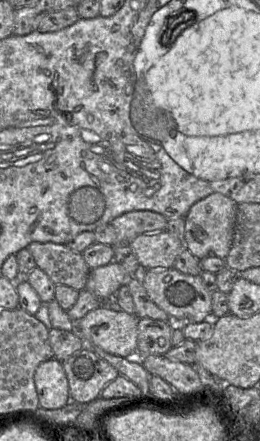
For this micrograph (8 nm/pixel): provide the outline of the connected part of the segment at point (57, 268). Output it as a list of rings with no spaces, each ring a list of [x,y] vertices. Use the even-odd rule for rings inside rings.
[[[33,242],[27,249],[36,265],[44,271],[55,285],[66,285],[76,291],[86,288],[91,269],[82,253],[70,249],[66,244]]]

